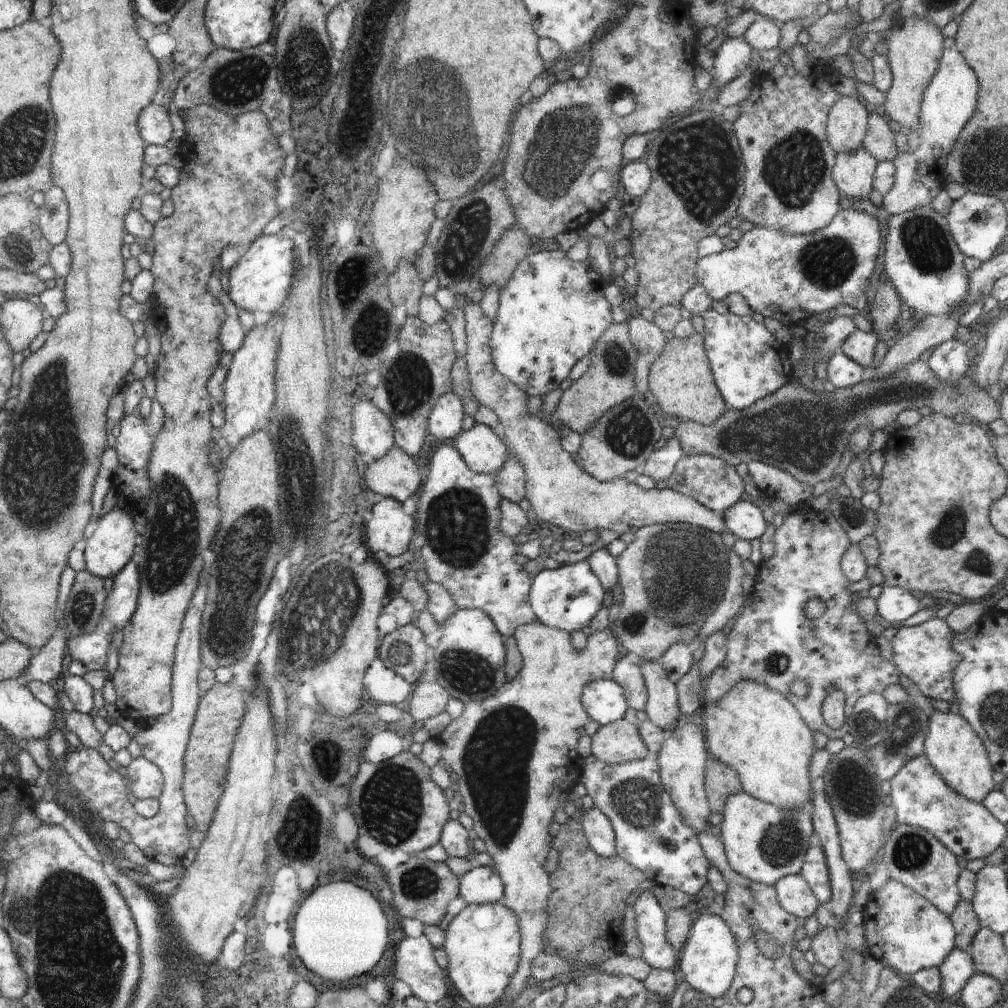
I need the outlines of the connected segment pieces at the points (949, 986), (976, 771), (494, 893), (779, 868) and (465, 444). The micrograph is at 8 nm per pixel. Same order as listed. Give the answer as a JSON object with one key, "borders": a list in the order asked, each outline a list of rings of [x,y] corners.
{"borders":[[[[952,949],[952,952],[939,966],[941,972],[941,992],[945,996],[954,996],[964,988],[969,978],[974,976],[975,964],[970,951]]],[[[935,709],[928,717],[928,734],[921,745],[924,755],[941,779],[968,800],[981,803],[994,790],[994,769],[980,737],[960,714]]],[[[480,865],[459,876],[459,895],[468,905],[498,902],[503,898],[503,882],[492,867]]],[[[738,791],[728,796],[723,811],[720,832],[722,844],[729,865],[748,880],[772,885],[786,875],[797,875],[804,864],[804,857],[809,849],[809,838],[813,834],[811,812],[804,809],[791,808],[788,810],[776,808],[773,804],[750,796],[747,792]]],[[[482,423],[464,429],[454,438],[453,447],[460,453],[468,468],[478,474],[491,475],[509,457],[499,436]]]]}

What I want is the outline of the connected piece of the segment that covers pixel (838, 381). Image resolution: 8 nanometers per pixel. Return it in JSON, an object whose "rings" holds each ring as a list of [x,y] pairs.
{"rings":[[[839,351],[828,360],[826,376],[836,389],[845,389],[864,381],[864,371],[863,366]]]}

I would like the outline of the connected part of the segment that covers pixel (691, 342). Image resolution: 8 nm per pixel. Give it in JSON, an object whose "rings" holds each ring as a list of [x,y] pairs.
{"rings":[[[694,333],[688,338],[673,337],[665,344],[658,358],[652,359],[649,389],[656,399],[656,409],[665,421],[694,421],[709,425],[724,412],[724,402],[709,365],[704,339]]]}

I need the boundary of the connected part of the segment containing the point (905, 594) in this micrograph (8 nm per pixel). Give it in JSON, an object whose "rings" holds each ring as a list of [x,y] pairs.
{"rings":[[[884,586],[876,599],[876,610],[890,624],[902,622],[921,610],[919,600],[902,587]]]}

